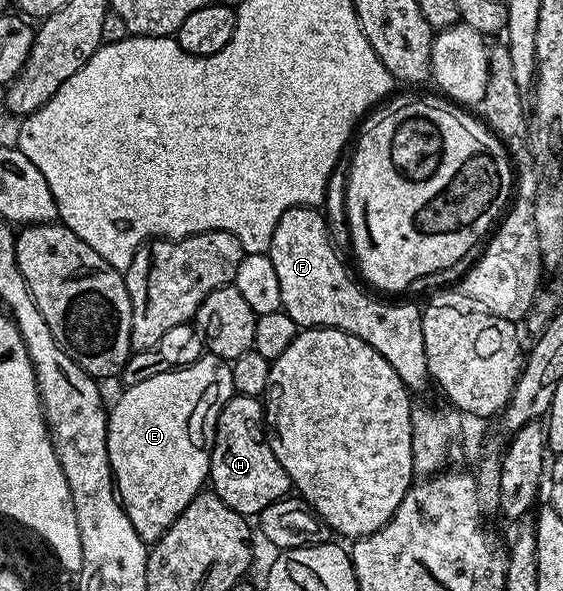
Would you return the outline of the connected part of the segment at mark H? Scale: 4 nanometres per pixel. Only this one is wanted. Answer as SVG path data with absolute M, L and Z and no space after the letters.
M235 394L228 400L228 404L224 404L218 417L214 447L210 453L208 482L213 493L224 500L228 508L243 516L257 516L264 508L268 508L268 504L291 493L292 483L288 472L284 472L280 460L276 460L270 447L264 406L259 399Z

